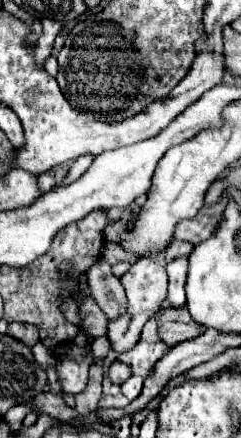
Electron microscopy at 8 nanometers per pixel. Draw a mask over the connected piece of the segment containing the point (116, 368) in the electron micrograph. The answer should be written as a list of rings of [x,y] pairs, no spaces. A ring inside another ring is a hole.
[[[113,362],[109,368],[109,378],[113,384],[123,384],[131,376],[131,368],[123,362]]]

